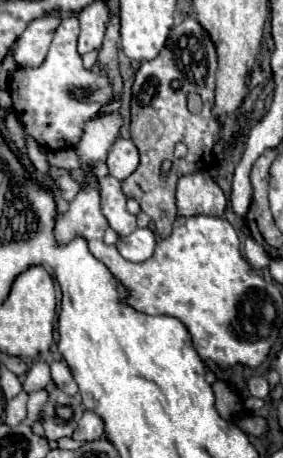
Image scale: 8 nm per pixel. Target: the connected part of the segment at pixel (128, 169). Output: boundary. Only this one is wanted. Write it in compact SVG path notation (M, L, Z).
M118 138L108 152L108 170L110 176L126 180L138 168L138 148L132 140Z

